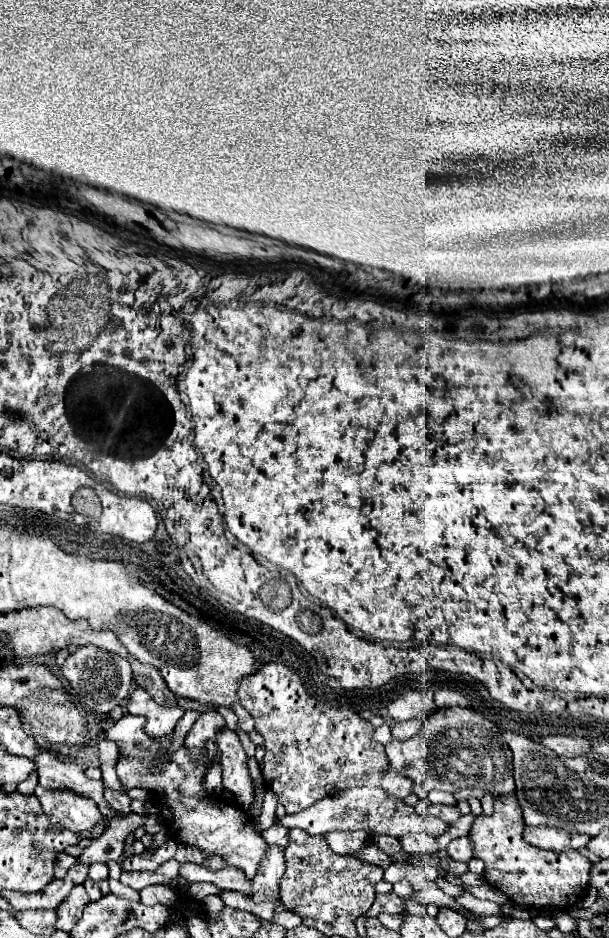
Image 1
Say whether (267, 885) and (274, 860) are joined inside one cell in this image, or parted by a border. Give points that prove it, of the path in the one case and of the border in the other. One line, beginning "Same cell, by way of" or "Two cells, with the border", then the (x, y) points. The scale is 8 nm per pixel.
Same cell, by way of (270, 873)

